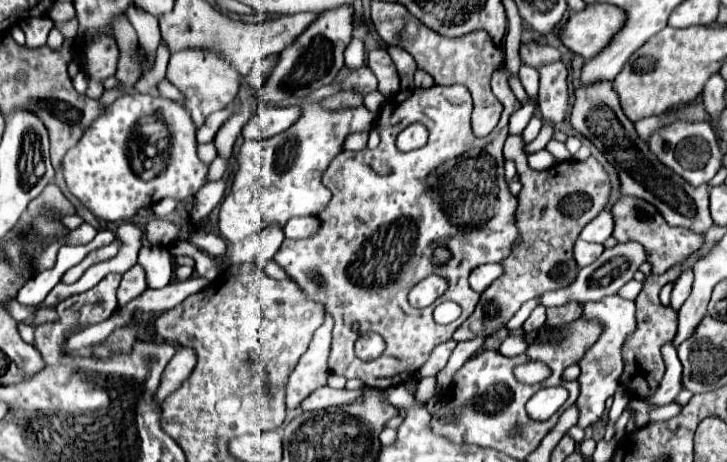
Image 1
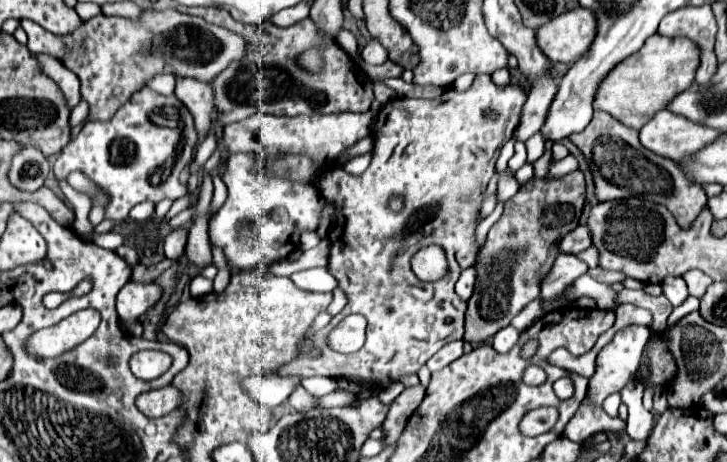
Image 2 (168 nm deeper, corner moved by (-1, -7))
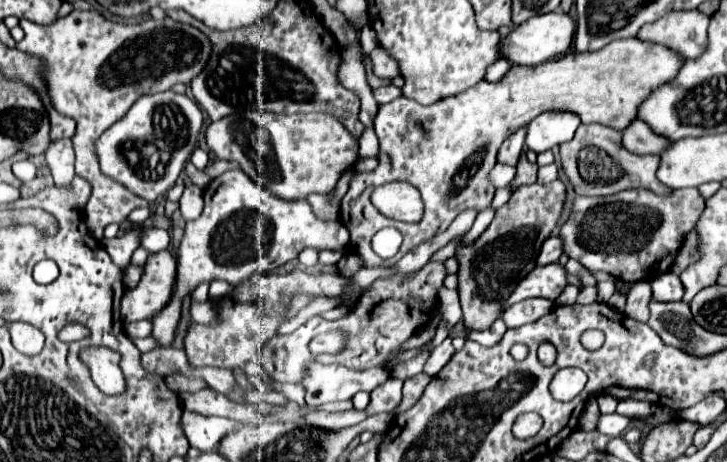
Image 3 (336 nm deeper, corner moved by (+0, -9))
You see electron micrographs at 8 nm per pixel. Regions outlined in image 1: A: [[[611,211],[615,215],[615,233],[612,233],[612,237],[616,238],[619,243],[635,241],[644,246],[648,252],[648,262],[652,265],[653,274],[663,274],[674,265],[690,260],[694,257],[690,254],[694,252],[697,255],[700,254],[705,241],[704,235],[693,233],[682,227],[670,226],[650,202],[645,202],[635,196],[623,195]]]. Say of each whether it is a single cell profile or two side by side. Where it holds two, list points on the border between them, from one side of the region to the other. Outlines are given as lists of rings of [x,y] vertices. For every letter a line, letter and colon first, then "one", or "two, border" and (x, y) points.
A: one

